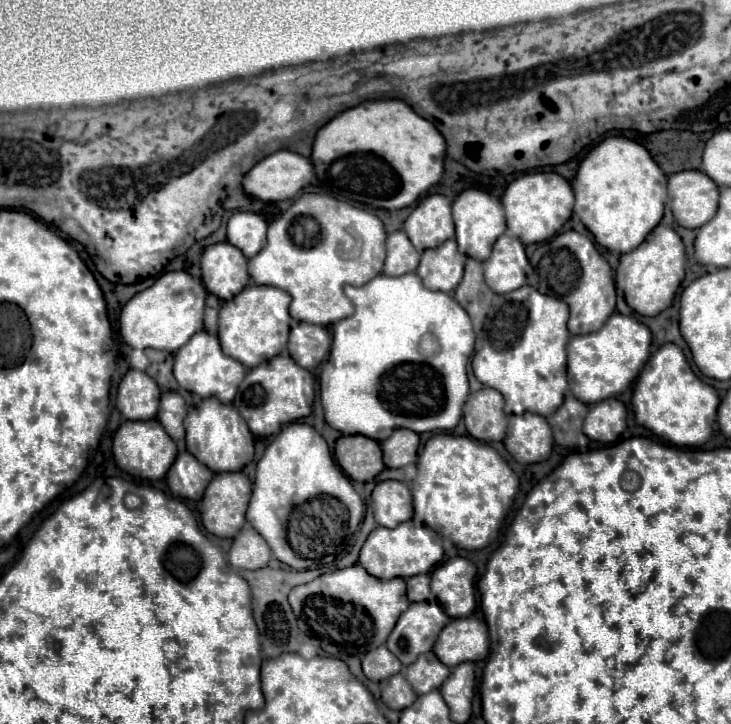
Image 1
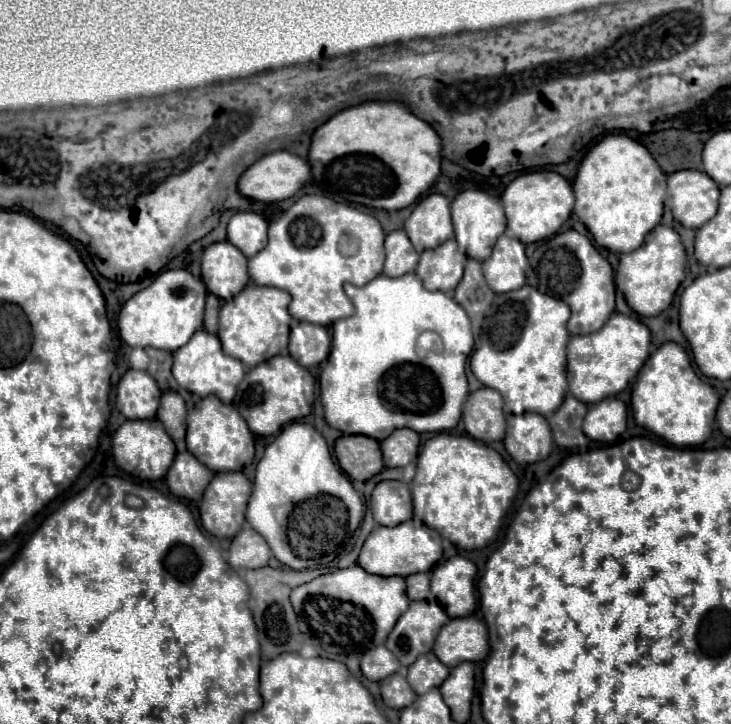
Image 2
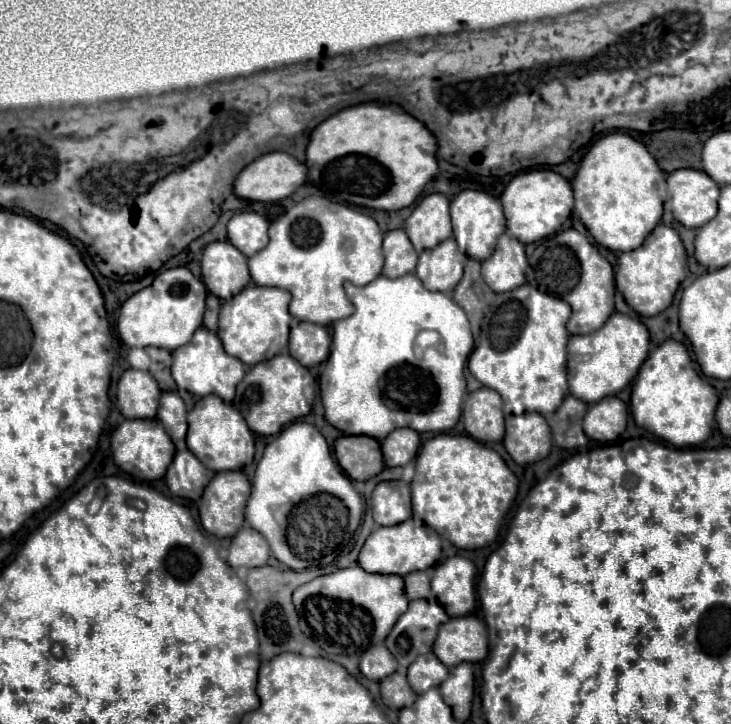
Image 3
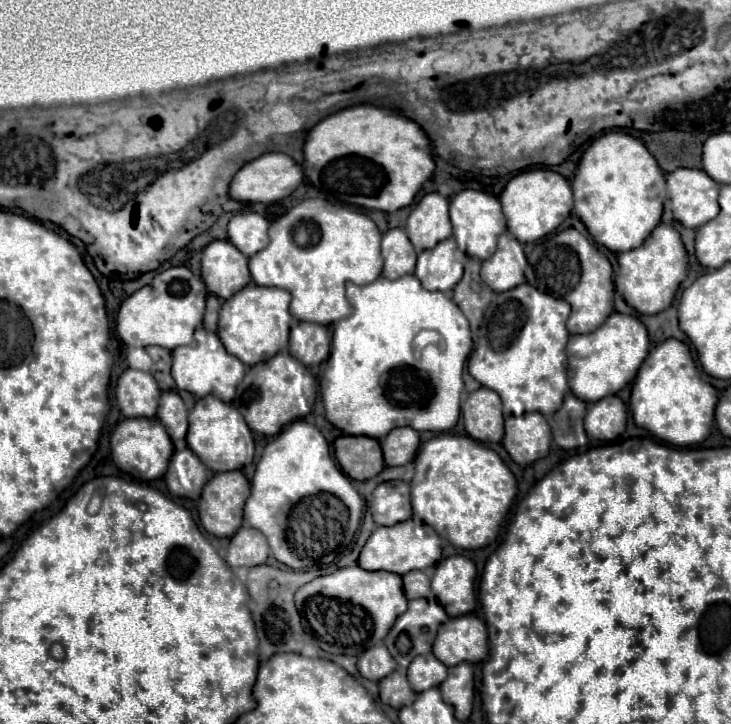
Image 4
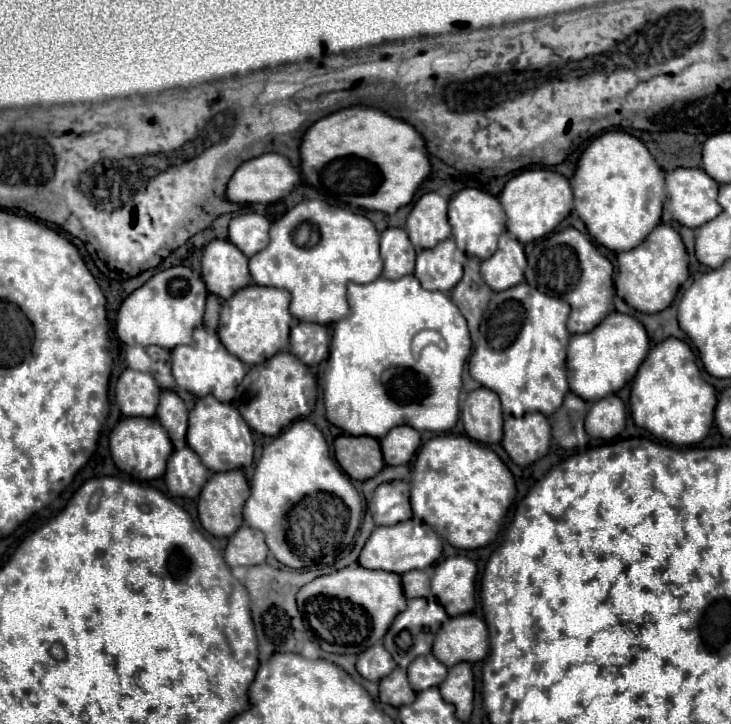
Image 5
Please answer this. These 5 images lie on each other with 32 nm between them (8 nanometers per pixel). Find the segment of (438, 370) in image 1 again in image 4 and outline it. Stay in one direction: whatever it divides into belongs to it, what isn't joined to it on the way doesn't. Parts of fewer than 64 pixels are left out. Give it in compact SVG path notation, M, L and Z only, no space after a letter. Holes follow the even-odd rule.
M414 274L398 280L380 276L364 286L348 282L346 298L352 304L352 314L334 324L332 350L320 382L326 420L344 434L370 436L376 440L398 426L410 426L418 432L452 430L460 416L462 370L472 350L468 320L454 300L444 292L424 290ZM420 330L440 332L444 348L434 356L434 364L416 360L416 368L408 368L414 366L412 340ZM388 400L392 400L392 404L422 406L402 408L392 406Z

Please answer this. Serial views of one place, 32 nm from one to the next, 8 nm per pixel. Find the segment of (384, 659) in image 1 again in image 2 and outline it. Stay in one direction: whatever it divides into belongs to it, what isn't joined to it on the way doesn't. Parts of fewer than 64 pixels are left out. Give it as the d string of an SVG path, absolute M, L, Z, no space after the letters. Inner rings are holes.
M376 646L372 650L368 650L364 656L362 656L362 674L368 678L368 680L382 680L394 672L398 672L400 668L400 662L396 660L396 656L392 656L392 652L388 652L388 648L384 646Z

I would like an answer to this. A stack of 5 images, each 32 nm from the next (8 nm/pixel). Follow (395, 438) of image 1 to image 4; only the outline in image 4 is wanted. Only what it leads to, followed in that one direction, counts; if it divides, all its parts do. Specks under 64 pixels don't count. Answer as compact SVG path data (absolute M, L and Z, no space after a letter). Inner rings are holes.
M394 428L384 440L380 440L386 466L404 466L408 464L420 446L420 434L414 428Z

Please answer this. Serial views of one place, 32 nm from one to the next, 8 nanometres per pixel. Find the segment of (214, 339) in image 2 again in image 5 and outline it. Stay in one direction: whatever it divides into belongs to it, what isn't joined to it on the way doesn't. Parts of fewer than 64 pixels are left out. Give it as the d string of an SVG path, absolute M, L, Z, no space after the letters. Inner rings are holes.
M198 326L192 332L192 344L180 344L172 350L172 374L178 386L194 396L214 394L220 402L232 402L236 388L246 374L246 368L240 358L232 356L220 344L216 332L208 332L204 326Z

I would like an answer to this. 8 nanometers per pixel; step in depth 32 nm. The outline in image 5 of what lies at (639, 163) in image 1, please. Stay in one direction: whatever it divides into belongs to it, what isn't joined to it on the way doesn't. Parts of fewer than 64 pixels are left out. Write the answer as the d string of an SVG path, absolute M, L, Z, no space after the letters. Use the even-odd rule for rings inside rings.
M612 130L594 138L590 146L582 152L576 172L570 180L570 186L574 196L574 208L582 218L582 222L586 224L590 236L612 252L624 252L628 248L636 248L636 244L640 244L640 240L644 240L644 236L648 236L648 232L652 232L652 228L660 222L662 202L666 196L664 170L656 164L648 148L628 132Z

